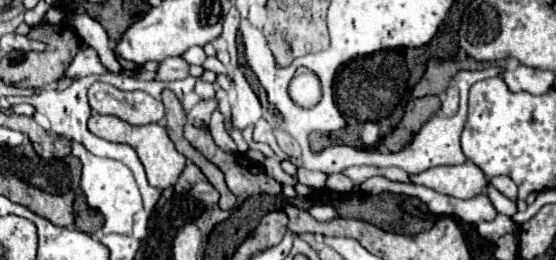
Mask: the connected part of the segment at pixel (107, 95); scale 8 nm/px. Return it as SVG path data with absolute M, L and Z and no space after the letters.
M93 83L89 87L89 105L101 115L113 115L129 125L159 123L165 107L155 97L143 91L121 91L107 83Z

